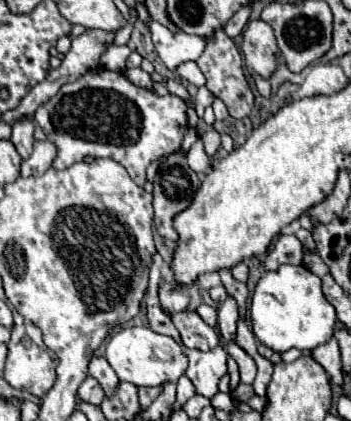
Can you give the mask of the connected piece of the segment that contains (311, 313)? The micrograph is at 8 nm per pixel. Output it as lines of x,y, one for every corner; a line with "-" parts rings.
285,264
275,272
265,272
255,286
251,302
251,330
259,342
275,352
287,352
289,348
313,350
315,346
327,344
333,336
335,320
335,308
327,304
319,276
307,272
305,266

